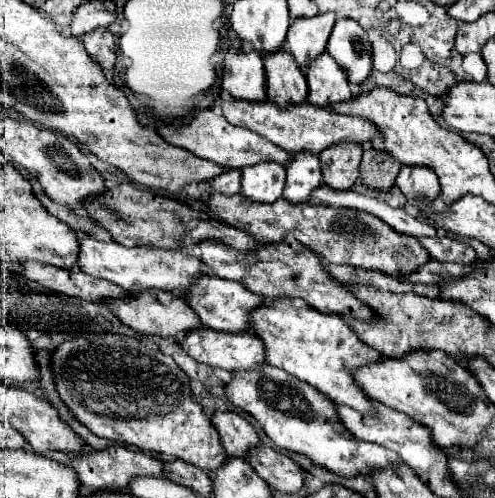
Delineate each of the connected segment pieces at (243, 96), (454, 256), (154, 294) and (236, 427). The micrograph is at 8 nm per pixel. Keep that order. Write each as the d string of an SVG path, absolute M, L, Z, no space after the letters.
M228 52L222 70L222 90L234 100L266 102L264 60L254 52Z
M438 236L438 238L420 238L420 242L426 246L428 254L440 262L474 264L478 258L474 248L468 246L464 240L452 240L446 236Z
M146 290L134 298L130 298L130 302L104 302L106 306L110 306L116 316L130 326L132 330L136 330L138 334L146 334L146 336L160 336L160 338L182 338L186 334L190 334L196 328L204 328L202 320L198 318L198 314L188 306L186 298L172 294L172 292L160 292L160 290Z
M230 410L216 412L216 414L212 414L212 422L230 456L246 458L254 446L260 446L258 432L240 414L230 412Z

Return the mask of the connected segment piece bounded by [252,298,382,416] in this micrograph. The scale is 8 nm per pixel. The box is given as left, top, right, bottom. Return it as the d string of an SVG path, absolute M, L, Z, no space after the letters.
M280 298L272 306L252 310L252 328L266 346L266 362L270 366L282 368L298 380L314 386L334 404L344 404L370 416L376 412L372 400L358 386L354 372L360 366L382 362L382 354L364 344L342 316L322 314L302 300L286 302L286 298Z

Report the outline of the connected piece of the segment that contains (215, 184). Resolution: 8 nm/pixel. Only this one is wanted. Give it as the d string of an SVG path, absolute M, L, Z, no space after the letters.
M226 170L220 178L212 180L212 194L234 196L240 192L240 170Z

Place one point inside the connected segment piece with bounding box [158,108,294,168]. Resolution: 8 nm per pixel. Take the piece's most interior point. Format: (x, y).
(209, 135)

